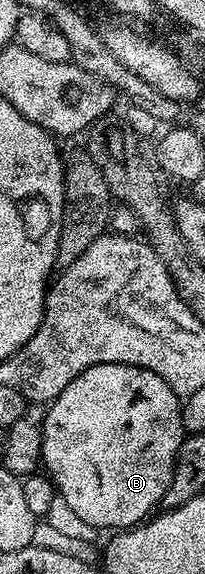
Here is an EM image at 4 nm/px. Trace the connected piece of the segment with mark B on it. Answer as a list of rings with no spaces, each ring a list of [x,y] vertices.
[[[98,364],[86,368],[86,372],[82,372],[74,380],[70,380],[70,384],[66,384],[63,392],[47,407],[48,415],[42,418],[42,429],[44,431],[42,436],[42,466],[56,486],[59,501],[61,503],[65,502],[88,526],[131,528],[143,523],[163,503],[166,488],[170,488],[170,480],[174,476],[176,453],[186,437],[184,421],[180,415],[181,405],[181,395],[175,394],[170,388],[170,384],[166,384],[166,380],[162,380],[162,376],[154,376],[154,372],[143,370],[137,366]]]

